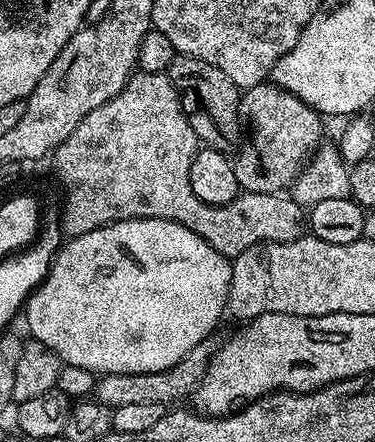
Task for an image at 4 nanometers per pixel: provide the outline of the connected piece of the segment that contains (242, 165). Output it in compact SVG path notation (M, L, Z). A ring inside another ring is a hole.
M273 81L258 83L241 92L240 115L248 124L248 135L250 131L250 143L254 151L242 151L238 159L236 155L233 160L239 188L252 195L277 195L293 188L303 166L310 162L310 156L323 146L323 116L304 105L300 97L277 87Z

